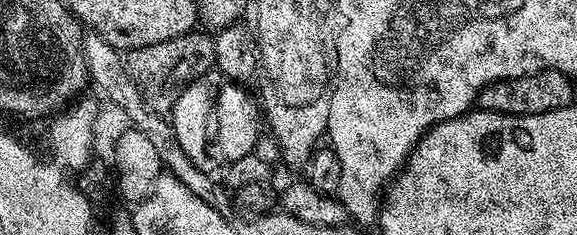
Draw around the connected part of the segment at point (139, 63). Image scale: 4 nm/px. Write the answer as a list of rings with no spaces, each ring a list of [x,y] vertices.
[[[190,32],[175,36],[174,39],[161,43],[147,44],[146,47],[135,47],[124,55],[126,72],[138,86],[145,98],[147,108],[157,114],[168,115],[173,109],[175,100],[196,78],[208,74],[215,66],[215,44],[208,33]]]

